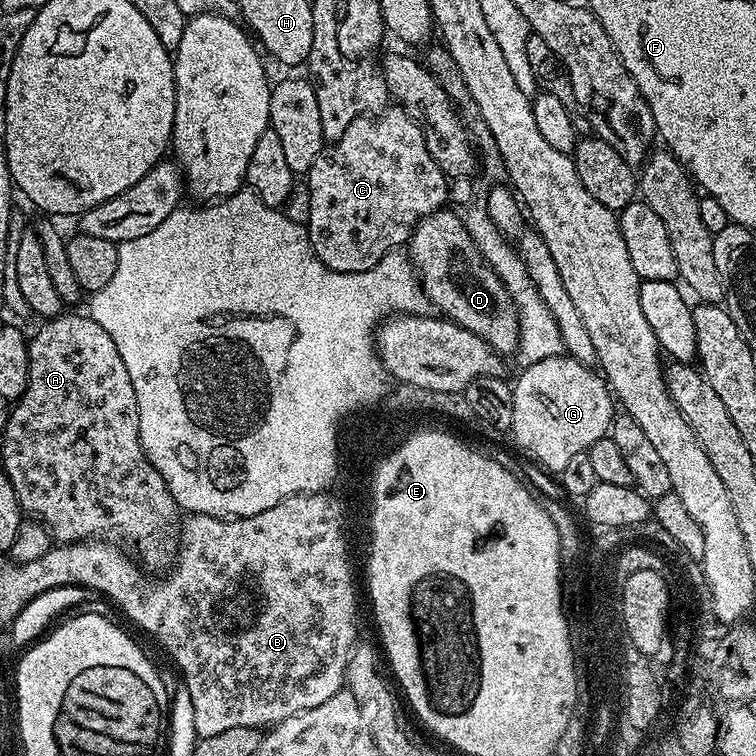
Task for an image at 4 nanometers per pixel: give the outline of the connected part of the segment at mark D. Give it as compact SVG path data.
M441 210L422 218L406 245L420 286L428 296L429 305L441 317L470 330L470 334L478 334L495 352L515 353L520 347L516 304L498 274L484 261L463 219L448 211Z

